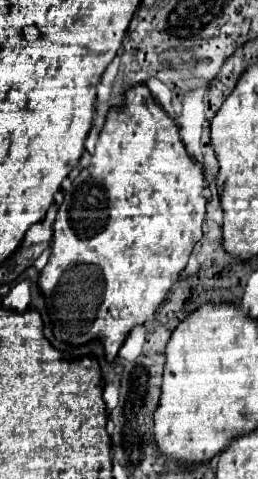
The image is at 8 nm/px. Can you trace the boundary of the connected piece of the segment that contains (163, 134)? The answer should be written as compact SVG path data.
M139 84L139 86L133 86L125 92L125 106L123 110L115 112L111 110L109 116L107 116L107 122L105 122L105 128L103 132L99 134L99 140L97 140L97 146L95 146L95 154L93 154L93 160L91 160L91 166L81 170L79 176L73 180L73 188L71 188L71 194L65 196L63 204L59 206L59 212L57 212L57 218L55 218L55 234L53 234L53 246L51 246L51 256L49 256L49 262L47 266L43 268L41 276L39 276L39 290L41 294L45 296L45 304L47 304L47 310L49 310L49 318L51 318L51 326L53 326L53 334L59 336L63 342L71 344L71 346L85 346L89 344L91 340L99 340L103 344L103 352L105 352L105 358L109 364L113 364L113 360L117 358L117 352L119 348L123 346L125 338L129 336L129 332L135 328L135 326L141 326L145 324L147 320L153 320L155 318L155 312L157 308L165 302L167 298L167 292L173 288L173 284L179 280L179 274L181 270L187 266L187 260L191 256L191 250L193 246L201 240L203 236L203 218L205 218L205 198L203 198L203 182L205 182L205 176L203 176L203 168L197 166L191 156L187 154L181 138L179 138L179 128L175 124L175 120L171 120L165 110L153 100L149 88L145 84Z

